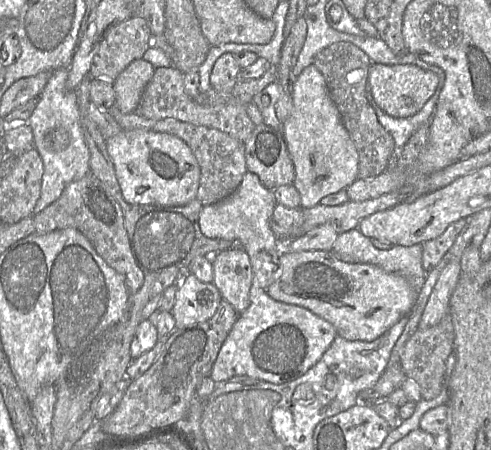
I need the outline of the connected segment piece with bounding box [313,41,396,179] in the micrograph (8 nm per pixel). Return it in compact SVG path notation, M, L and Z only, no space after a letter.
M335 42L322 48L314 57L313 64L322 73L328 94L336 105L344 126L358 152L358 177L368 179L385 172L396 159L396 145L392 135L380 124L367 93L371 60L365 52L350 42Z

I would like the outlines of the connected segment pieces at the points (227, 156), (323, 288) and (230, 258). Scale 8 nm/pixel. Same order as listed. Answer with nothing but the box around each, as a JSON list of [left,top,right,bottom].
[[108,104,248,206],[268,250,418,341],[213,247,253,313]]

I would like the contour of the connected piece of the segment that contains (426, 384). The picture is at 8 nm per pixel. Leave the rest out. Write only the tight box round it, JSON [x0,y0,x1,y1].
[400,313,454,399]

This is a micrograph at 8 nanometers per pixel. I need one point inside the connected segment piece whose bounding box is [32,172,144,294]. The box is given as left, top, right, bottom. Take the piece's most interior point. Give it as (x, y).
(87, 205)

